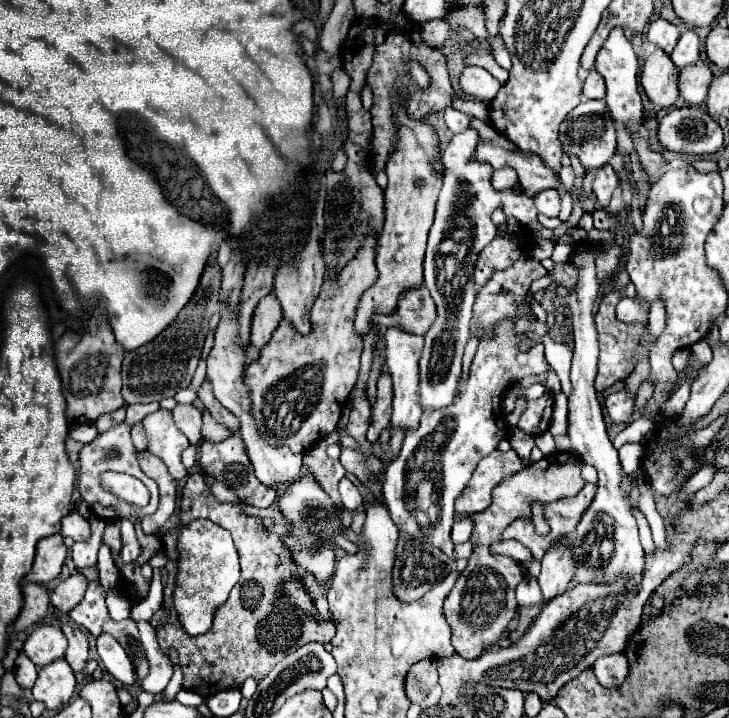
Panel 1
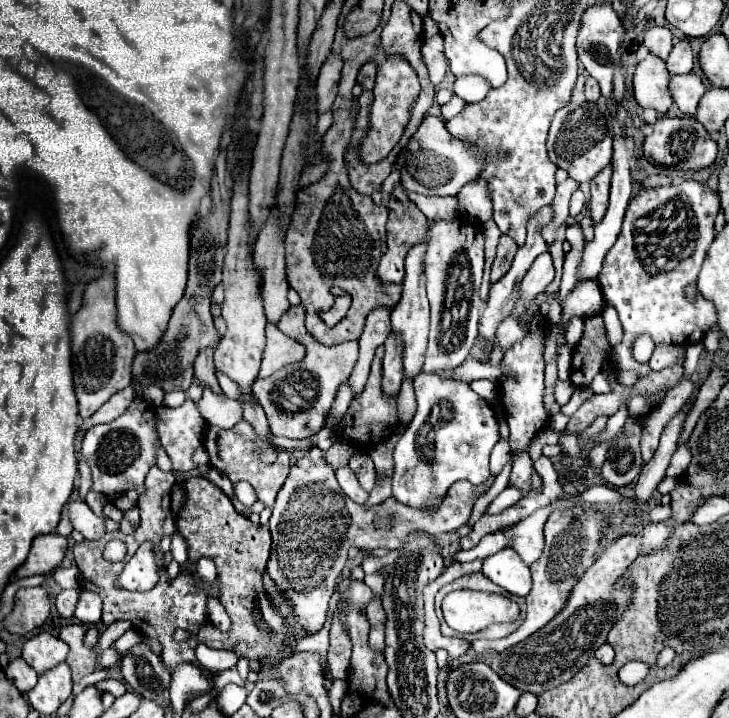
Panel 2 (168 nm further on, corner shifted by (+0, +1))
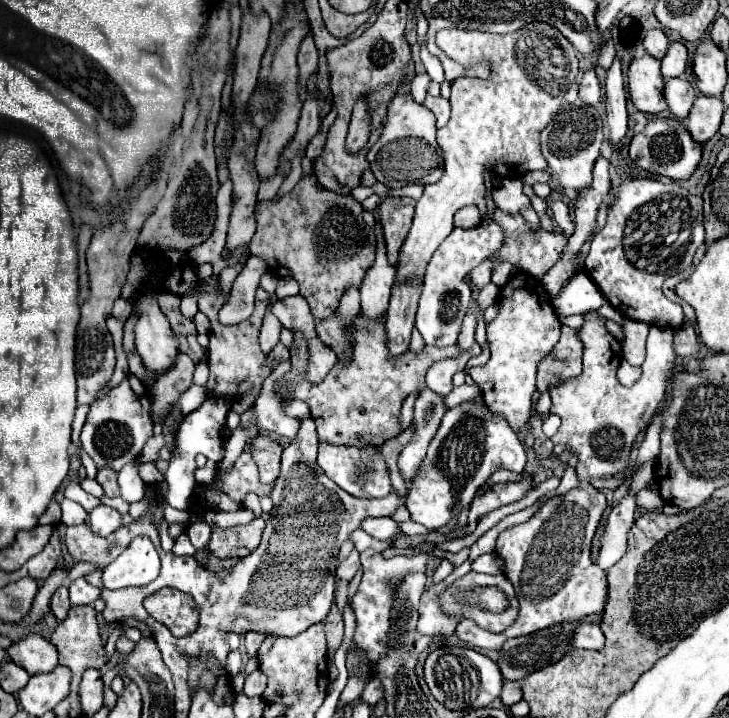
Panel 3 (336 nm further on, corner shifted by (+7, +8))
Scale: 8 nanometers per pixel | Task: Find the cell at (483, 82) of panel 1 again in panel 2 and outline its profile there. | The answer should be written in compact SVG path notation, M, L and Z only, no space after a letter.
M462 76L454 82L454 94L466 102L478 102L486 98L490 84L480 76Z

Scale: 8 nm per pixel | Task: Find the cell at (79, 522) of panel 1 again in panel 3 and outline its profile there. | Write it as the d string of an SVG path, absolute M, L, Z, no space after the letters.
M99 505L99 507L89 511L87 525L91 527L91 531L95 535L107 537L107 535L111 535L121 525L121 515L115 509L107 507L107 505Z

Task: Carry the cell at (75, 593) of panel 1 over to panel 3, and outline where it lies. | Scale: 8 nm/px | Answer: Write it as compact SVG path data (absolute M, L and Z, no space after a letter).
M61 585L61 587L53 593L53 597L51 597L51 611L55 613L55 617L57 617L59 621L63 621L63 619L67 617L69 609L71 609L71 603L69 603L69 591L67 591L65 585Z

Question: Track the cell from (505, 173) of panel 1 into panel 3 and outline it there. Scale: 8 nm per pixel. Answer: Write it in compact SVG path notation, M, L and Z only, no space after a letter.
M477 205L461 207L461 209L455 213L455 225L457 225L457 227L471 229L471 227L477 227L479 223L481 223L481 211L479 211Z

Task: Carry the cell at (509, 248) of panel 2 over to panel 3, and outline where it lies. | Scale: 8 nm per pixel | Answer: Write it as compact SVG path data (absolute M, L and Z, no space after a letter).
M495 211L495 223L499 223L501 231L503 231L503 247L499 247L499 251L495 255L491 255L491 259L485 259L479 267L475 267L471 273L469 273L469 279L481 289L485 287L489 281L491 281L491 271L495 267L495 263L503 263L503 261L509 261L509 263L519 263L523 267L525 273L541 279L563 255L565 251L565 245L567 245L567 237L563 235L563 231L557 231L557 233L547 233L547 231L541 231L537 235L533 235L525 223L525 219L521 219L521 215L507 215L503 211Z

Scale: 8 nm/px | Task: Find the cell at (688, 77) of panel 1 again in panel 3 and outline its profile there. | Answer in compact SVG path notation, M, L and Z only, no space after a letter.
M685 77L665 79L665 99L671 113L683 121L689 115L689 109L695 101L695 89Z

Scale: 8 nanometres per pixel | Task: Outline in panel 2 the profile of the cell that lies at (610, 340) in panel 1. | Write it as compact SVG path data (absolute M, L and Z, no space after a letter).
M592 316L584 320L584 334L576 346L576 354L582 354L582 374L584 382L590 384L592 378L602 370L604 354L610 352L610 342L606 340L606 330L602 316Z

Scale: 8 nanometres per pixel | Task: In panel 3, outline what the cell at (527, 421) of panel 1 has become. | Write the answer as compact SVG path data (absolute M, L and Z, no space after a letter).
M519 273L513 279L523 283L505 283L501 287L497 305L499 315L493 323L487 325L487 341L491 347L491 359L483 367L469 369L469 375L483 389L483 401L491 411L503 415L515 433L521 433L529 427L533 411L533 393L535 393L535 329L537 329L537 355L539 361L551 353L559 341L561 323L549 303L549 295L543 289L543 283L527 273Z

